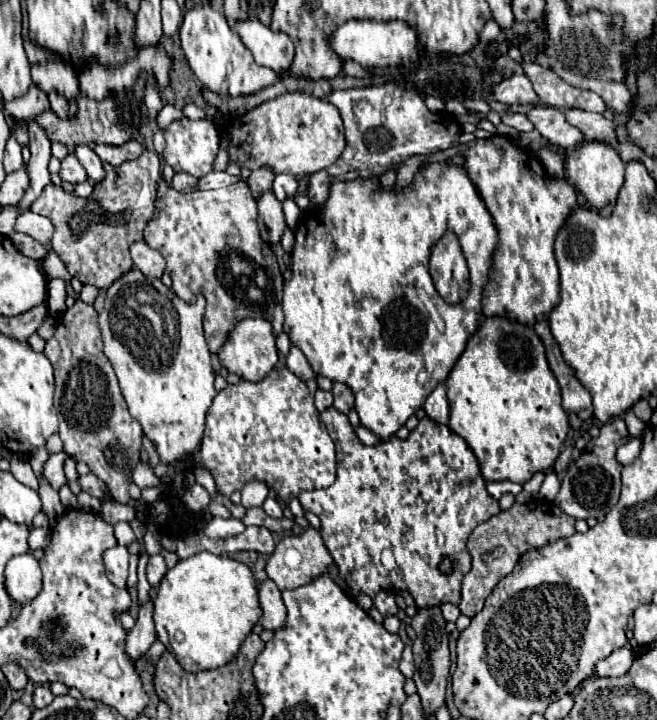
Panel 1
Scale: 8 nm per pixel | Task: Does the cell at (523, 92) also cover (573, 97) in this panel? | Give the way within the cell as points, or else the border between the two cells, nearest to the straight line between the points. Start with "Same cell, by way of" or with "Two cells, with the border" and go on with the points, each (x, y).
Two cells, with the border (524, 74), (530, 79), (530, 82), (532, 83), (532, 86), (534, 87), (536, 94), (538, 95), (539, 101), (544, 106)

